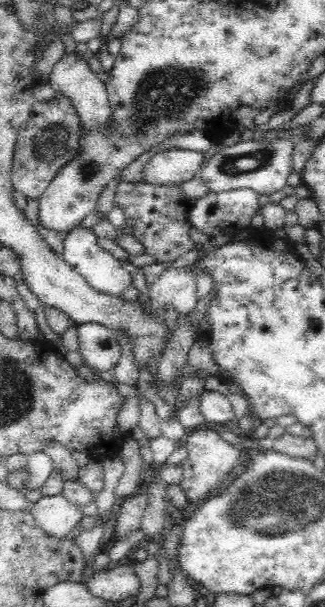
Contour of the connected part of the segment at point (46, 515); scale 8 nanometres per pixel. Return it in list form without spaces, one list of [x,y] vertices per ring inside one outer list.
[[[63,493],[52,496],[42,495],[32,504],[30,512],[37,525],[47,535],[57,539],[65,538],[84,516],[77,505],[73,505]]]

